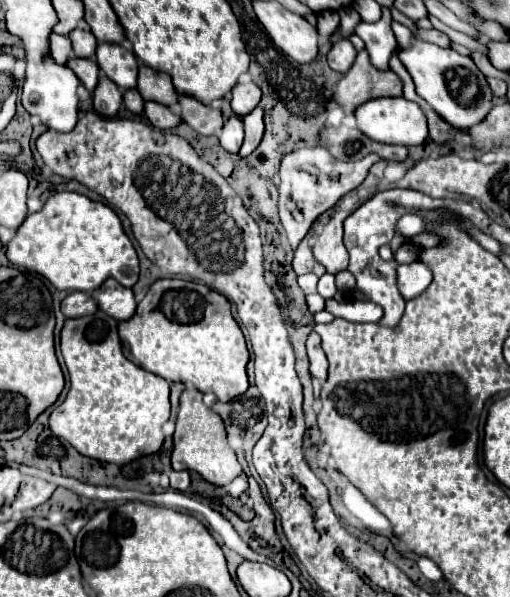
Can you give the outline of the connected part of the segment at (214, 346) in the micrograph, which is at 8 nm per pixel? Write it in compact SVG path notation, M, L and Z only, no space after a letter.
M158 279L150 285L146 297L138 303L134 317L118 323L118 335L122 341L122 349L128 361L138 367L164 377L166 381L194 383L200 391L212 391L222 403L230 403L232 399L244 395L248 391L248 347L244 343L244 335L230 313L230 303L218 291L212 291L208 285L180 279Z

